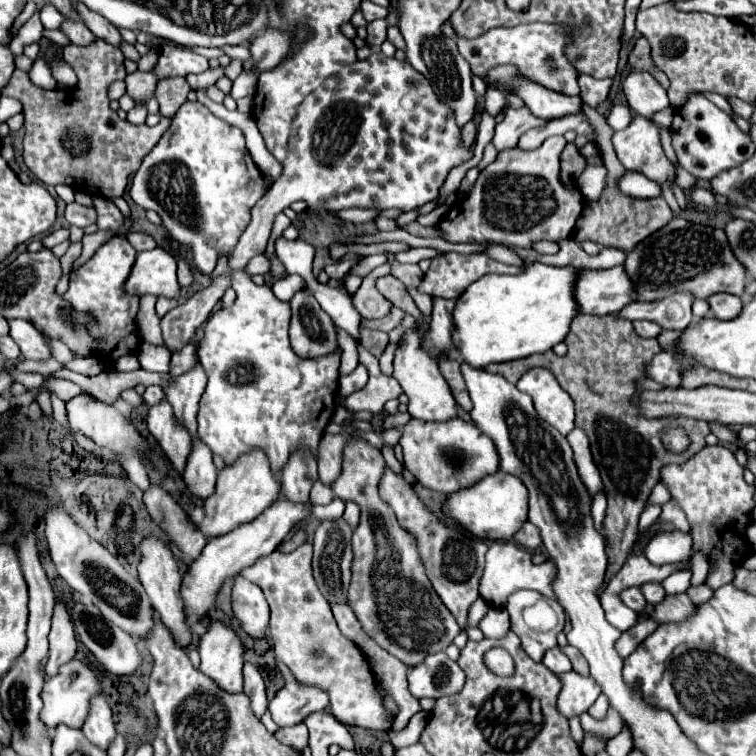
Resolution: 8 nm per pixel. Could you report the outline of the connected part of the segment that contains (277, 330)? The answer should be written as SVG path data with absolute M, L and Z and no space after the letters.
M244 270L232 274L232 288L236 290L234 304L210 316L206 322L206 336L198 350L200 364L208 374L208 386L198 412L198 436L208 444L212 454L224 458L226 466L256 448L268 456L272 474L278 474L294 450L308 450L318 458L320 438L336 410L342 350L336 348L320 358L298 358L288 342L290 302L278 300L270 286L256 286Z

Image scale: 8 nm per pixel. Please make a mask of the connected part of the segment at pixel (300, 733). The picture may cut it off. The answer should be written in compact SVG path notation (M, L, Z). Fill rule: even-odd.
M300 722L296 726L288 726L288 728L280 728L276 734L274 734L282 744L290 746L290 748L296 748L296 750L304 750L308 746L308 730L306 726Z

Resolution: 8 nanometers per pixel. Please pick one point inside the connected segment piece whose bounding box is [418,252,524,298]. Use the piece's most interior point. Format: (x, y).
(451, 273)

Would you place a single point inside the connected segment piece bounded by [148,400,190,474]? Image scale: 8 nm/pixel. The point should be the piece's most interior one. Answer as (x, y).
(174, 440)

